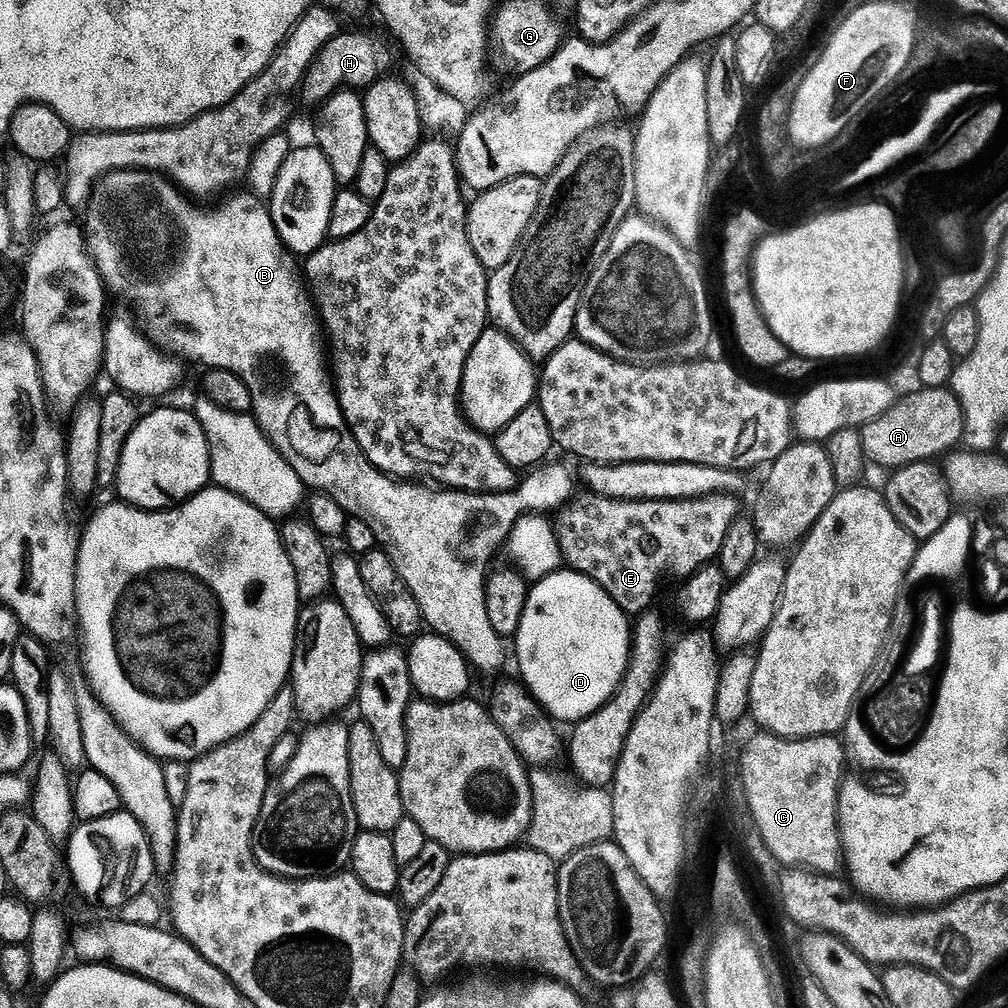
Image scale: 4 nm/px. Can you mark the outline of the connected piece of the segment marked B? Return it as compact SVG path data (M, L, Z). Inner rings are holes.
M128 172L128 177L108 176L108 180L100 184L100 192L96 192L96 200L92 200L91 221L89 224L84 224L82 228L83 235L86 237L87 252L96 265L97 271L100 272L100 279L104 281L105 289L111 295L113 292L118 299L125 300L136 311L143 335L160 352L172 358L179 358L181 361L197 360L198 363L204 364L205 369L230 370L238 374L242 382L246 382L252 399L251 415L265 436L282 454L284 461L298 474L305 489L315 490L317 493L334 498L334 502L338 502L338 506L342 506L349 516L354 516L354 510L358 510L358 514L359 512L378 514L382 510L382 494L394 494L394 486L388 486L388 484L382 486L386 478L380 478L380 469L364 457L364 451L352 437L352 429L344 420L340 409L340 398L336 394L334 380L330 375L330 364L326 359L326 344L322 339L322 324L318 319L309 289L302 286L301 269L292 253L287 251L280 241L269 205L255 194L247 195L234 197L225 208L220 208L217 212L200 212L199 206L191 204L187 200L189 197L167 176L162 180L156 180L156 176L140 176L140 172Z

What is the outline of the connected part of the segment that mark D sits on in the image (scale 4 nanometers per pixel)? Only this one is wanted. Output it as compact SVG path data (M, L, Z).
M571 570L553 572L531 585L526 610L522 614L522 626L514 637L516 660L524 675L522 683L541 708L557 721L584 720L603 708L623 682L628 657L632 655L633 635L629 617L617 606L614 598L610 598L610 594L606 594L606 590L598 587L591 578Z

